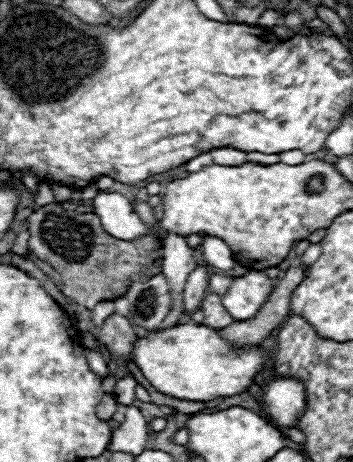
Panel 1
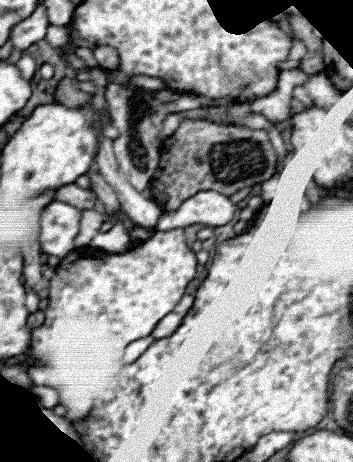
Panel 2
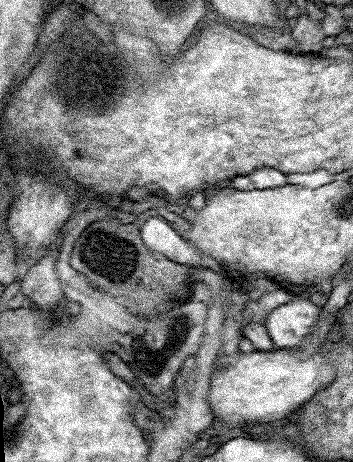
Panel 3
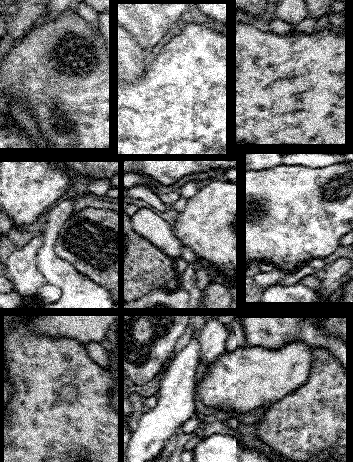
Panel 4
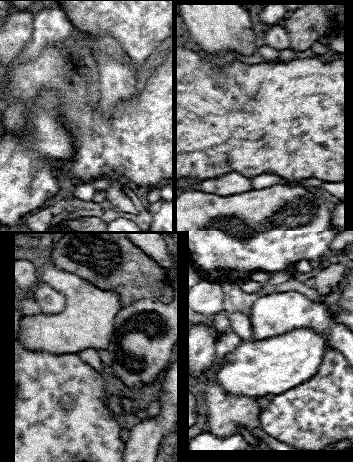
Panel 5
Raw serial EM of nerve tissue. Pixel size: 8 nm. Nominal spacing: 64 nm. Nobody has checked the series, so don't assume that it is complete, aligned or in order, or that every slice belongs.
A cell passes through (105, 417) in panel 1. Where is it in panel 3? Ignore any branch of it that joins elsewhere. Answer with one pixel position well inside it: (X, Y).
(142, 417)

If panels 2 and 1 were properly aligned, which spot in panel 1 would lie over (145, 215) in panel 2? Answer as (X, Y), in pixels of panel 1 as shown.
(174, 256)

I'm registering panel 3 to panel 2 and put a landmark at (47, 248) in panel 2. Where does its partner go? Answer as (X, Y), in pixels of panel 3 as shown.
(311, 310)

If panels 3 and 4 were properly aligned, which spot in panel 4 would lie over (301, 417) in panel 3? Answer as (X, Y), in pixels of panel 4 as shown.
(272, 415)

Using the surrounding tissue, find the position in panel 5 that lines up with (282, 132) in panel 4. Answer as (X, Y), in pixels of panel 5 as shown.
(268, 162)

